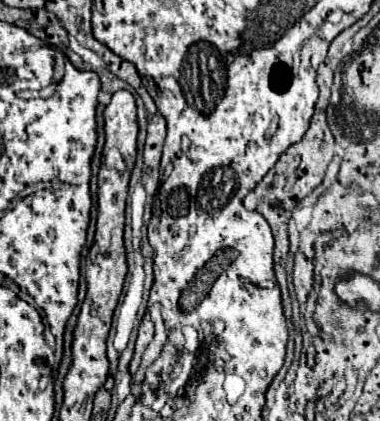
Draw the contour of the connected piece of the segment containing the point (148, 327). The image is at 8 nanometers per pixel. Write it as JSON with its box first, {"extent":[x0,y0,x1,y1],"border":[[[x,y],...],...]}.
{"extent":[129,312,154,375],"border":[[[148,312],[145,313],[143,318],[144,319],[140,322],[133,358],[129,365],[131,375],[137,373],[137,369],[139,369],[139,361],[141,361],[141,355],[145,353],[145,350],[154,337],[154,324],[150,319],[150,314]]]}

